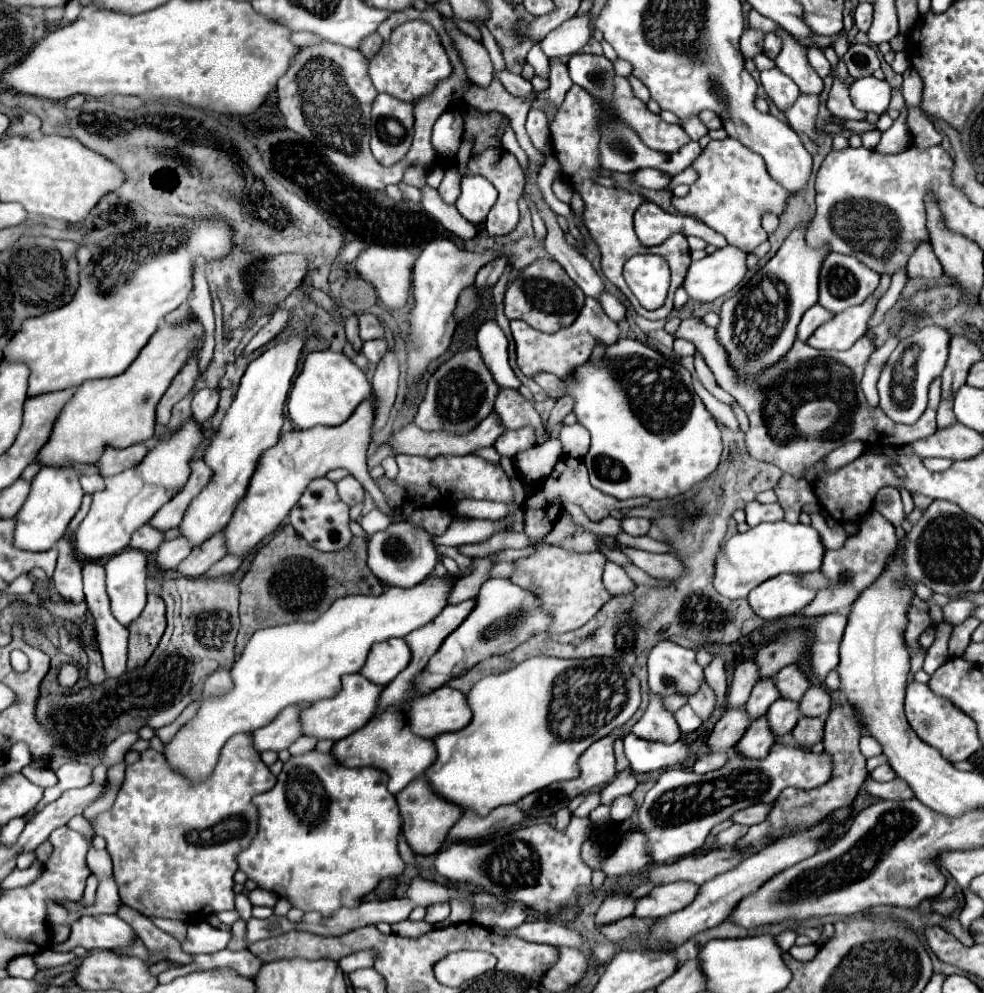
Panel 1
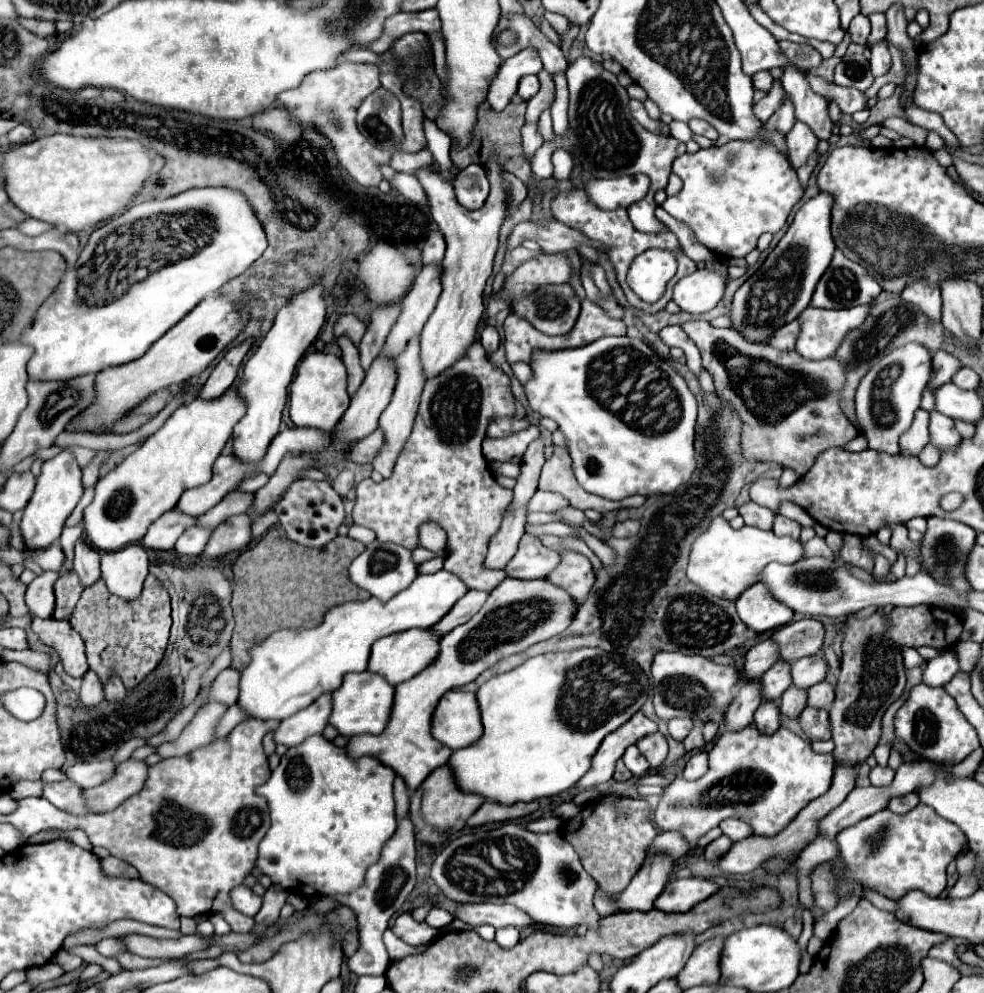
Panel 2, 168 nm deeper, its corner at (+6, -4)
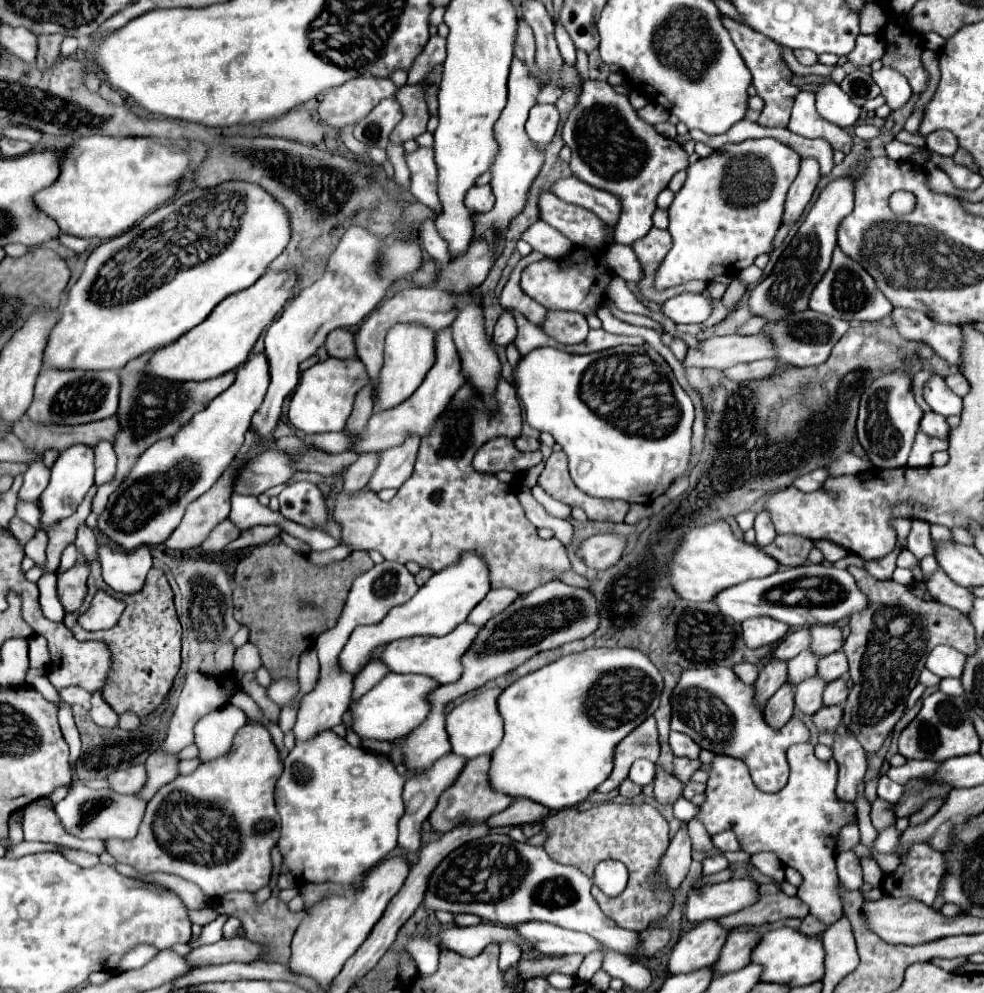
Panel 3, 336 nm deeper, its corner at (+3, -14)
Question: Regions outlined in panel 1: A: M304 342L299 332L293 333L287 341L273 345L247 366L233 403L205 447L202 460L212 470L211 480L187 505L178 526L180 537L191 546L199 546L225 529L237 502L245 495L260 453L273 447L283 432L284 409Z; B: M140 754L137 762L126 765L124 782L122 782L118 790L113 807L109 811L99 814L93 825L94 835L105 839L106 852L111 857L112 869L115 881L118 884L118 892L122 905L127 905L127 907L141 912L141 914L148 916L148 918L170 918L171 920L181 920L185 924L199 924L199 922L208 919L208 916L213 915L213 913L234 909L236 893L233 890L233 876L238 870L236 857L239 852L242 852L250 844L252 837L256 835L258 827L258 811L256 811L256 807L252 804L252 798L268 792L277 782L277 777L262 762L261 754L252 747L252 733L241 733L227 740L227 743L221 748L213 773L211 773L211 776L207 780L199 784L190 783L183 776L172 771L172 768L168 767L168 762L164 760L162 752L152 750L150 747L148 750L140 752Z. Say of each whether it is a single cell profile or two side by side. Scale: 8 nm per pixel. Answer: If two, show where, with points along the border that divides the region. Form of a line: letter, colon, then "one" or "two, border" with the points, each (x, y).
A: one
B: one

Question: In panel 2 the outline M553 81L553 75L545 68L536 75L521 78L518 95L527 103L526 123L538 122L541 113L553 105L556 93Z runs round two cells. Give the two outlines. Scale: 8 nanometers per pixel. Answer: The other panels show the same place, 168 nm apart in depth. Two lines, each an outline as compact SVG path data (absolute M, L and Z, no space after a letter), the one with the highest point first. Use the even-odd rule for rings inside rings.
M542 68L538 74L536 74L540 82L540 89L536 96L527 103L526 109L526 123L538 122L538 118L541 117L541 113L550 109L555 100L555 84L553 83L553 75L550 74L545 68Z
M537 75L524 76L518 84L518 95L523 101L529 101L536 96L540 89L540 82Z

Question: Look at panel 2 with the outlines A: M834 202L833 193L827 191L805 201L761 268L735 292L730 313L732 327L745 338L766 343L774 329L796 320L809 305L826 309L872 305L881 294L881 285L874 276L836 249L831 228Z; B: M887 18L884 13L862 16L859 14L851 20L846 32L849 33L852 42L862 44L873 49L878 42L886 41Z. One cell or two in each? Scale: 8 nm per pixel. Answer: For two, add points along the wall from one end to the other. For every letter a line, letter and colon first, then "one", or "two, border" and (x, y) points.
A: two, border (836, 249), (815, 284), (810, 304)
B: two, border (868, 17), (870, 31), (865, 44)

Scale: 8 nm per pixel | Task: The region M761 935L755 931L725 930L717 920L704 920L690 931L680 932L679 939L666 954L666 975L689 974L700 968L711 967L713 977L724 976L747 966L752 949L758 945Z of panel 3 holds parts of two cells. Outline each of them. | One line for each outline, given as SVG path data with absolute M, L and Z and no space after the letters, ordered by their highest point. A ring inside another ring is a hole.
M704 920L690 931L680 932L679 939L666 954L666 975L689 974L711 967L727 940L729 930L717 920Z
M729 931L716 962L711 965L713 977L724 976L747 966L752 949L758 945L761 935L755 931Z

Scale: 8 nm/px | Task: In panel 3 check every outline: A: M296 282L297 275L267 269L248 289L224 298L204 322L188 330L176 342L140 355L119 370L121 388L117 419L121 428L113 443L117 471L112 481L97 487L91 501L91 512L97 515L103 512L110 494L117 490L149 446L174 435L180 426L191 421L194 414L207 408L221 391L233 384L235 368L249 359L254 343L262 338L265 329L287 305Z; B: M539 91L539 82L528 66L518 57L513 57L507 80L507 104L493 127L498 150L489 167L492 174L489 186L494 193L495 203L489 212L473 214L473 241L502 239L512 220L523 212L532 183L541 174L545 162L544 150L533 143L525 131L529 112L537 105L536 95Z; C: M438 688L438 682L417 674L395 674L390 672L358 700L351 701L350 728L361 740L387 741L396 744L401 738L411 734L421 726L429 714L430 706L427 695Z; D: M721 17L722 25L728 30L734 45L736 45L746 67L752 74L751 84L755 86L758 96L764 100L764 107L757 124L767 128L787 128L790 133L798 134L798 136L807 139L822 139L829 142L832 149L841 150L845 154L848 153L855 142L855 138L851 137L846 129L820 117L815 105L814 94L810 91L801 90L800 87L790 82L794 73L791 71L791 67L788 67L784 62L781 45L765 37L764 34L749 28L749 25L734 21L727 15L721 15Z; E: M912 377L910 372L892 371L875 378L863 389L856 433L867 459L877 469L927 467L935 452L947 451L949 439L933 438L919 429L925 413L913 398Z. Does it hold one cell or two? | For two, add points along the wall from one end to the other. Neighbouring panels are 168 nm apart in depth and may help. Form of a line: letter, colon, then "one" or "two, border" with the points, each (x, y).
A: two, border (153, 351), (145, 371), (155, 377), (203, 381), (233, 371)
B: one
C: one
D: two, border (800, 89), (794, 97), (787, 127)
E: two, border (918, 428), (907, 457), (907, 465)

